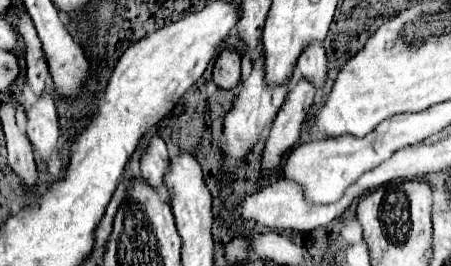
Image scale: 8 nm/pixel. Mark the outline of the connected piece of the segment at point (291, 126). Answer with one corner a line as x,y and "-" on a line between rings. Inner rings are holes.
300,77
296,81
294,89
288,91
284,105
280,107
280,111
274,119
270,137
268,137
264,153
262,153
262,167
266,171
278,167
282,161
282,155
298,143
300,129
304,125
304,119
306,119
306,113
308,113
312,101
314,101
314,95
316,95
316,87
304,77

